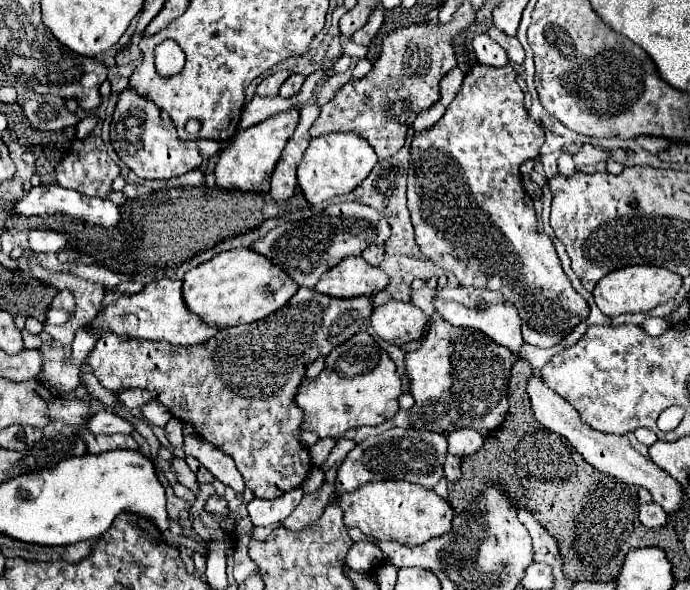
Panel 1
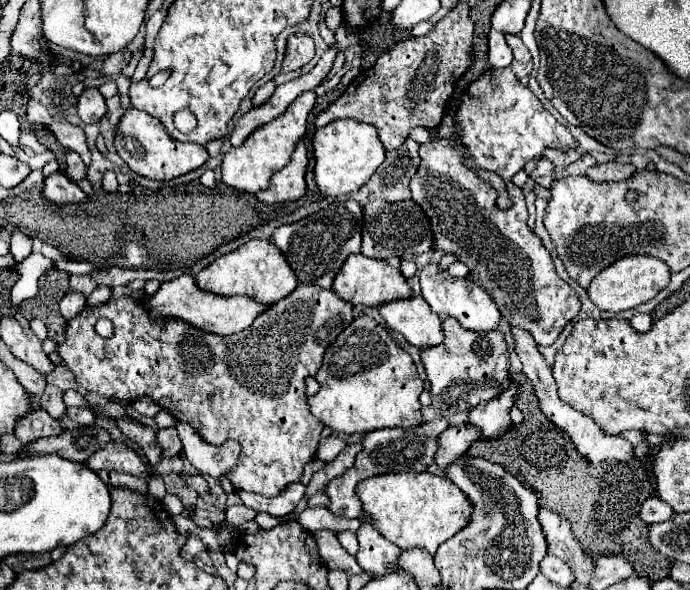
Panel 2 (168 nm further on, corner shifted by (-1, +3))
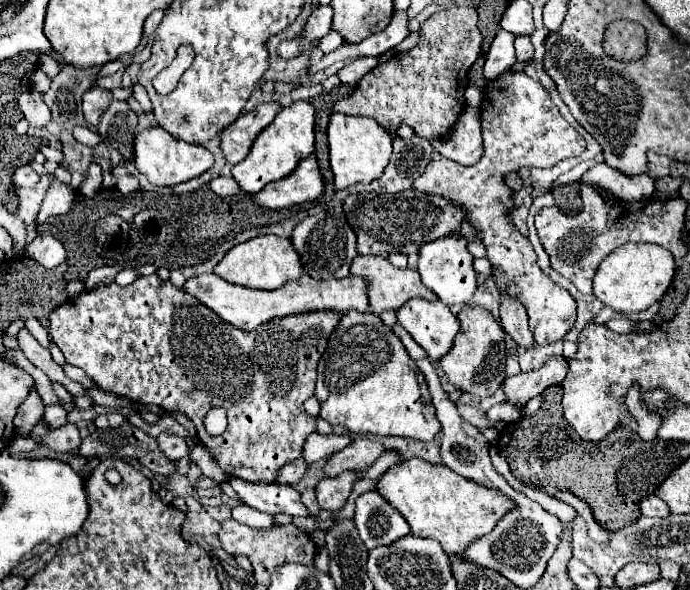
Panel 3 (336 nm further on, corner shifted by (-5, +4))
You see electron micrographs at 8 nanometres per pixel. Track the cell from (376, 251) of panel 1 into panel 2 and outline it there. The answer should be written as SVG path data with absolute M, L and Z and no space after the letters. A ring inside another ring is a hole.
M381 200L369 202L365 208L365 228L363 228L363 246L361 252L367 258L389 260L393 256L403 256L409 248L409 254L421 254L433 248L433 236L429 232L429 220L413 200L385 204Z

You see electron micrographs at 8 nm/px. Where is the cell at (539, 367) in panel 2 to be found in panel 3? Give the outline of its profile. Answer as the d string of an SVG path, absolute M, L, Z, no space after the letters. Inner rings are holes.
M501 293L501 325L505 329L505 333L517 343L517 345L525 345L525 347L533 347L533 335L529 329L529 321L527 321L527 311L523 307L523 303L517 297L511 297L507 293Z

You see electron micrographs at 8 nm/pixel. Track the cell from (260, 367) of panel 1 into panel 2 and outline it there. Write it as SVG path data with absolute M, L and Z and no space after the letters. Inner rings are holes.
M299 284L289 296L269 310L263 310L249 328L221 338L181 324L181 320L177 320L177 324L153 324L149 316L145 316L141 302L137 304L133 298L123 296L99 308L85 308L69 320L67 340L59 346L59 356L73 370L77 382L91 392L127 402L151 396L175 420L191 424L205 442L221 446L225 440L237 440L241 444L241 456L235 470L227 474L231 484L261 496L277 496L289 484L301 480L305 464L315 458L323 430L323 424L309 412L305 378L317 374L327 346L353 318L355 306L341 300L335 292L313 288L313 284ZM99 318L113 322L111 338L103 338L95 332L95 322Z

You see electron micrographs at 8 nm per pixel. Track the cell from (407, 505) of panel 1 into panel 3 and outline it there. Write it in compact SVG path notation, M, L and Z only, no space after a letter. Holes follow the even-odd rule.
M419 457L403 461L385 471L379 479L377 491L381 491L381 495L385 495L389 503L397 507L397 511L401 511L411 525L413 535L437 539L447 555L461 553L473 541L491 533L497 521L515 507L515 503L501 491L465 479L443 463L433 465Z

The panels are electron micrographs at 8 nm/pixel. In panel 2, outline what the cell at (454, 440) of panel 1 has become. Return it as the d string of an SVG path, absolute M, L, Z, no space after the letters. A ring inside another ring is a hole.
M511 382L509 390L503 392L497 400L491 400L489 404L479 404L469 412L467 426L473 426L481 432L481 438L497 438L503 432L511 428L511 420L507 418L509 408L513 406L513 396L515 396L517 384Z

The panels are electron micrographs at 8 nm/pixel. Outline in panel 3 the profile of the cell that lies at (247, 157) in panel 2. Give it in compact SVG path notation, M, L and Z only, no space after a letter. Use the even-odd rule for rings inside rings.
M297 101L277 113L273 123L269 123L255 139L249 155L233 167L233 179L237 185L249 193L259 193L267 183L273 183L277 179L283 179L293 173L293 169L315 151L315 109L307 101Z

